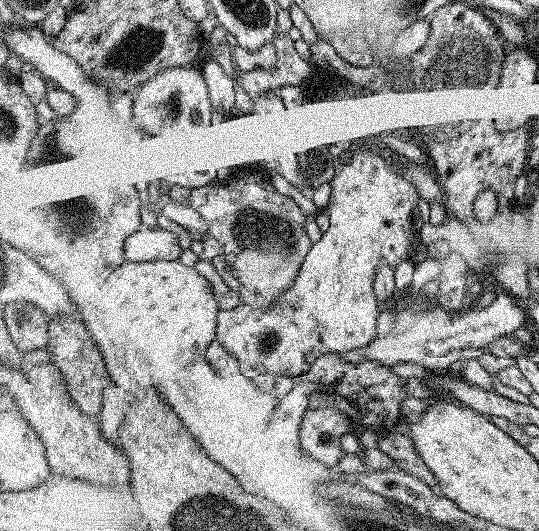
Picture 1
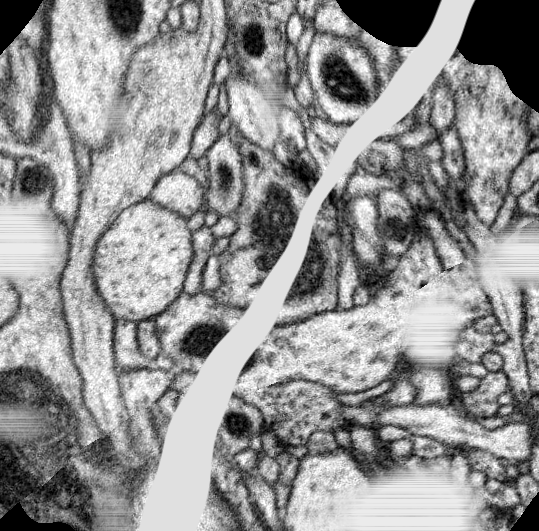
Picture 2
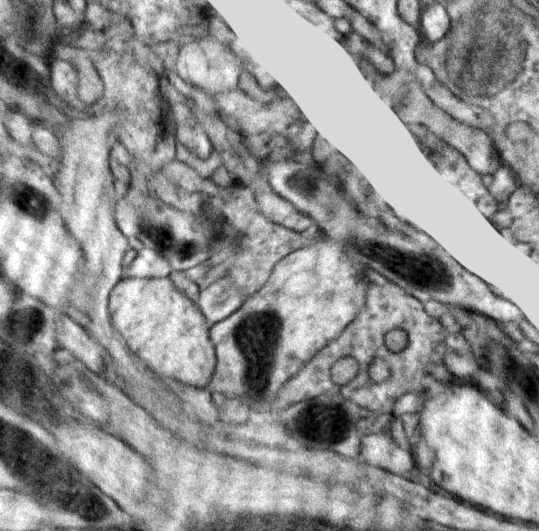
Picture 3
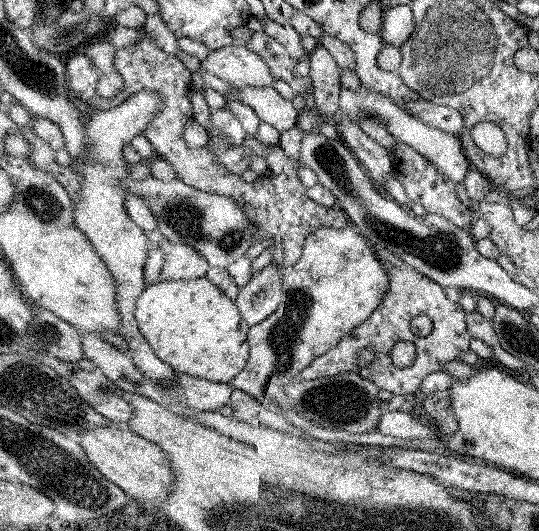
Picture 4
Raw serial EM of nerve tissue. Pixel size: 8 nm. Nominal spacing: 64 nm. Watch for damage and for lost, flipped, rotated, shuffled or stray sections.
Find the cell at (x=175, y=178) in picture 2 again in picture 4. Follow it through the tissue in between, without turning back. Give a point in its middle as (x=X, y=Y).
(x=184, y=264)

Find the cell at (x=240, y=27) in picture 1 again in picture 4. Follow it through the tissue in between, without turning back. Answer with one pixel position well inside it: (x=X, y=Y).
(x=237, y=65)

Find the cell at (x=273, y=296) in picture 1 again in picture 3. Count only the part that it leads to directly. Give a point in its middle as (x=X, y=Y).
(x=255, y=249)

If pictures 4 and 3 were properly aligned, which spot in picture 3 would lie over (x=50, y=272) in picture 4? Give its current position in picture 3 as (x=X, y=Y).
(x=41, y=263)

